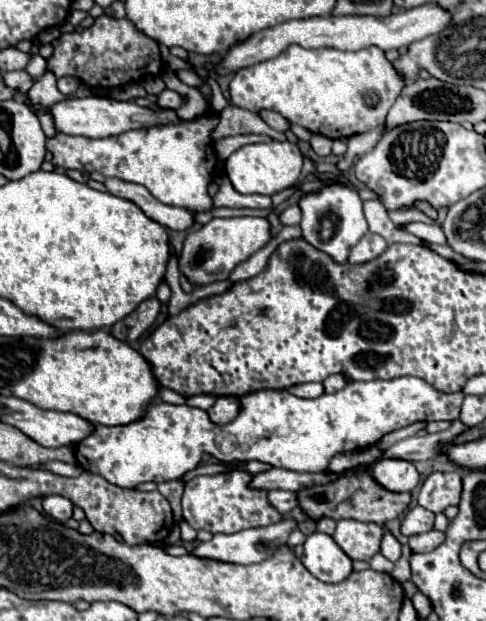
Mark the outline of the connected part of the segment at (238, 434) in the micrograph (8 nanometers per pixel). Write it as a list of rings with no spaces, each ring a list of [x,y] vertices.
[[[407,376],[407,378],[393,378],[393,380],[371,380],[371,382],[349,382],[343,390],[335,394],[323,394],[319,398],[297,398],[287,390],[257,390],[239,398],[239,414],[233,422],[225,426],[215,426],[207,418],[205,410],[191,408],[191,406],[173,406],[167,402],[157,400],[147,408],[147,414],[133,424],[127,426],[99,426],[95,424],[93,432],[83,438],[75,446],[77,464],[93,474],[103,476],[115,486],[121,488],[135,488],[141,482],[167,482],[177,480],[199,466],[201,454],[211,454],[219,462],[233,462],[233,460],[259,460],[275,468],[285,468],[293,472],[325,472],[331,458],[341,452],[351,452],[359,448],[367,448],[377,444],[385,434],[395,432],[399,428],[411,426],[415,422],[435,422],[459,420],[463,392],[439,392],[431,384],[421,378]]]

